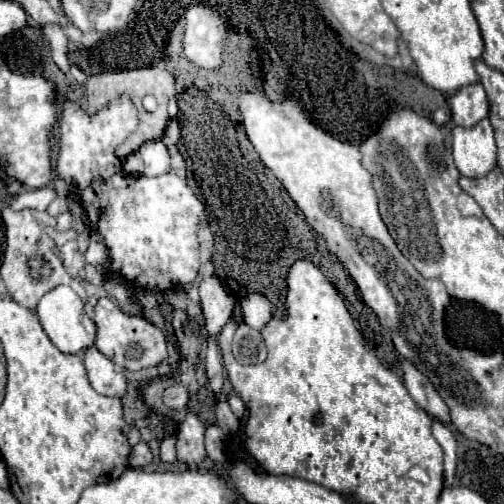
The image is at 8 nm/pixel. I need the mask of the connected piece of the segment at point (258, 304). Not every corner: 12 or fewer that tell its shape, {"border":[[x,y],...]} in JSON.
{"border":[[263,294],[241,302],[243,320],[255,330],[271,320],[271,304]]}

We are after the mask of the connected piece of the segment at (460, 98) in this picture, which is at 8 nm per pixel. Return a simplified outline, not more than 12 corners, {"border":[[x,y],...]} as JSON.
{"border":[[469,84],[447,98],[453,124],[477,126],[489,102],[481,84]]}

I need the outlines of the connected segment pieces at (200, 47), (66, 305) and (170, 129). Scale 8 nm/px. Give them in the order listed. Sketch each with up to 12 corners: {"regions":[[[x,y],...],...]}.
{"regions":[[[205,6],[185,12],[183,52],[203,70],[223,66],[227,24]],[[69,286],[37,306],[51,342],[63,354],[83,354],[97,326]],[[171,120],[165,130],[163,142],[177,144],[179,124]]]}

